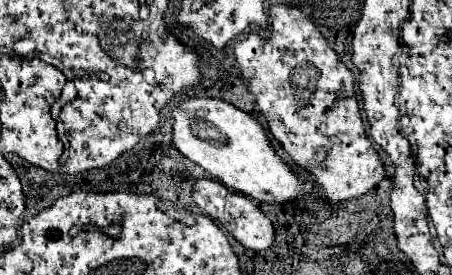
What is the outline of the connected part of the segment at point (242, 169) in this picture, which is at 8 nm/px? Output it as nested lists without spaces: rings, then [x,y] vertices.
[[[191,97],[173,111],[173,147],[189,161],[203,167],[227,189],[239,191],[259,203],[287,203],[299,193],[313,189],[311,181],[301,181],[287,163],[271,149],[267,131],[245,111],[215,97]]]

